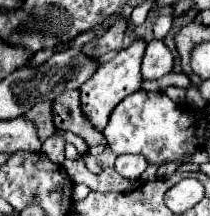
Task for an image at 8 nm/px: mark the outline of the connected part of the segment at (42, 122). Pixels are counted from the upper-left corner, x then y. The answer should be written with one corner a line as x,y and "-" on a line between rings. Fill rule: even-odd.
38,103
24,113
24,117
36,125
40,141
46,141
54,133
54,123
50,119
50,105
52,103

